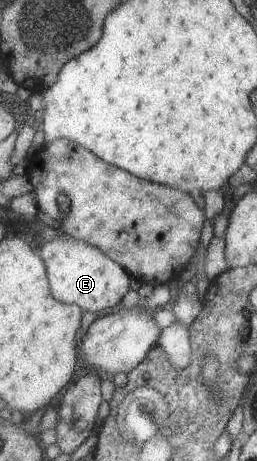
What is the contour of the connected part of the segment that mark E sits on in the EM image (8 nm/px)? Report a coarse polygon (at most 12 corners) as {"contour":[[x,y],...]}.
{"contour":[[84,241],[41,242],[52,296],[104,313],[134,280]]}

